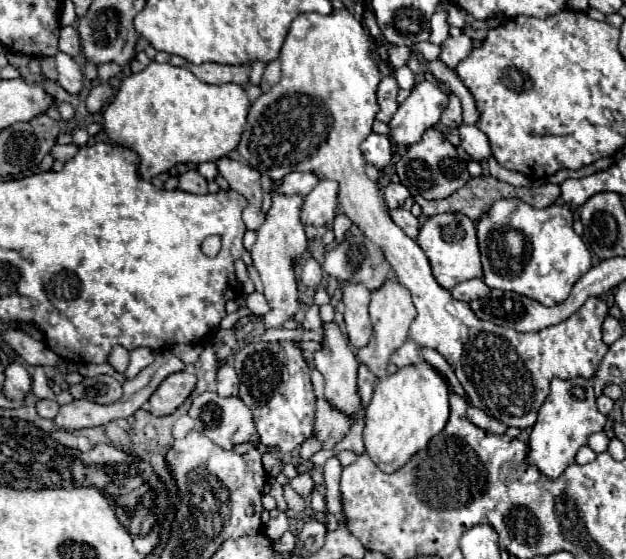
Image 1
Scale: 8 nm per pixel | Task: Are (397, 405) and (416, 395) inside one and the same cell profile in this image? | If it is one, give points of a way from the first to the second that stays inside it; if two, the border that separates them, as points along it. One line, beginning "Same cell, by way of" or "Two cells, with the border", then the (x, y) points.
Same cell, by way of (405, 395)

